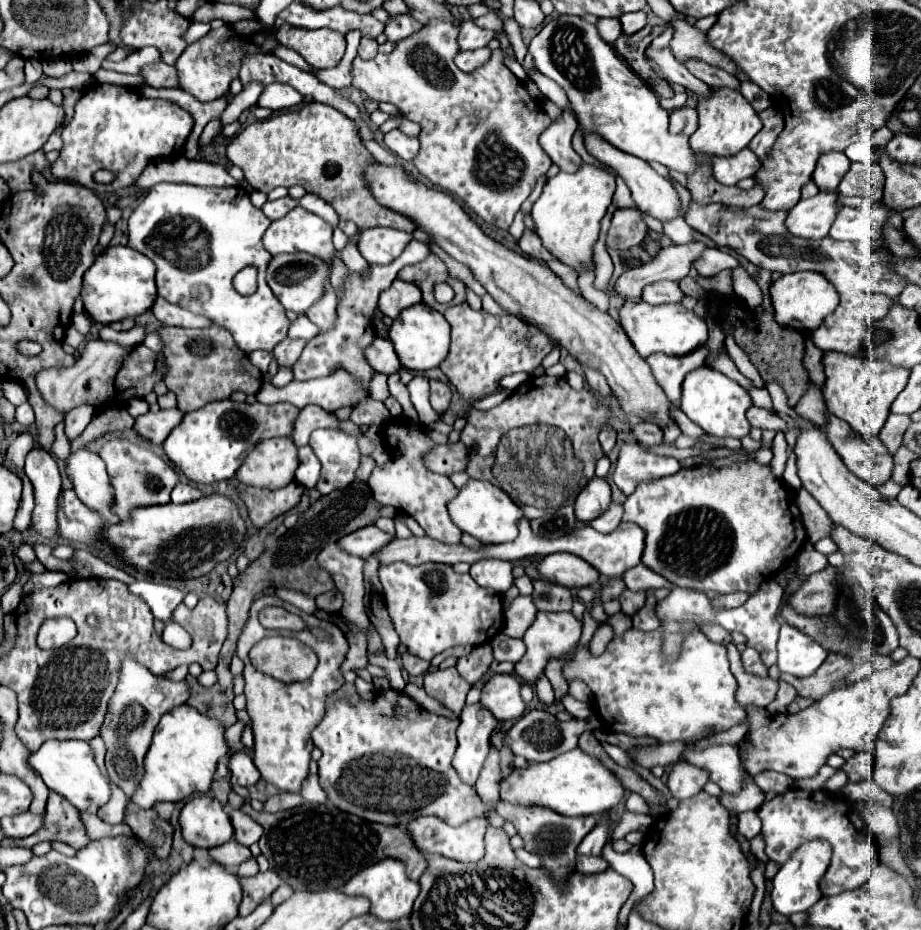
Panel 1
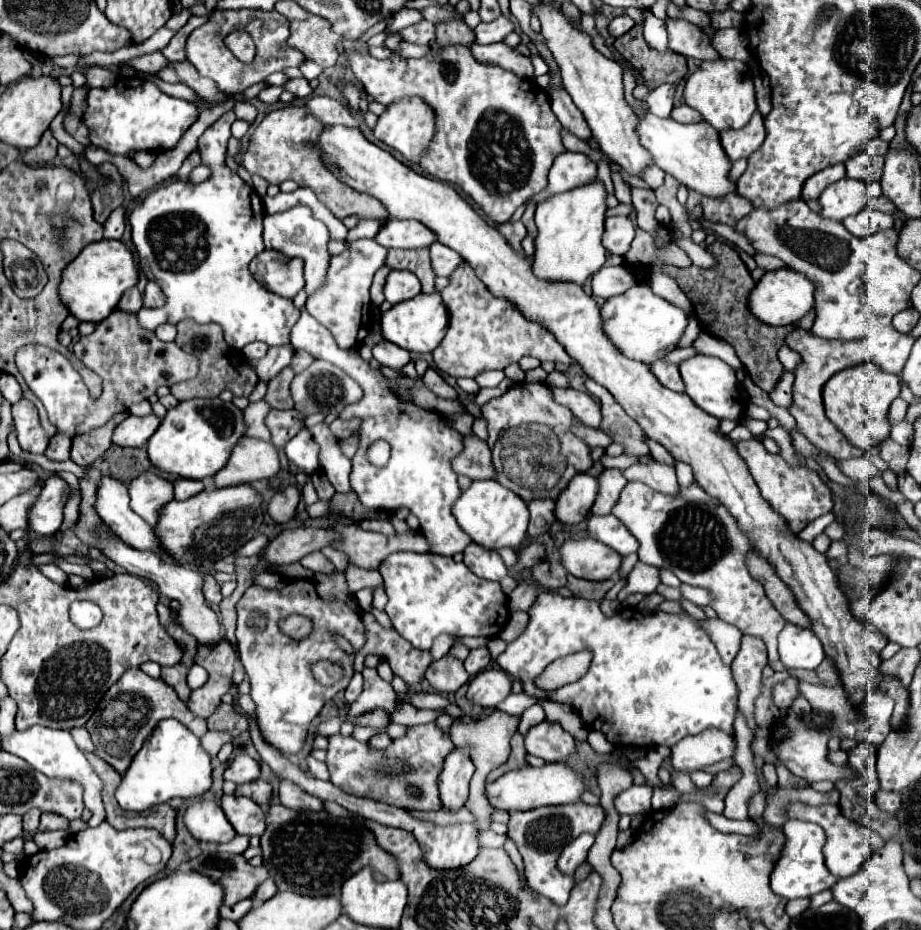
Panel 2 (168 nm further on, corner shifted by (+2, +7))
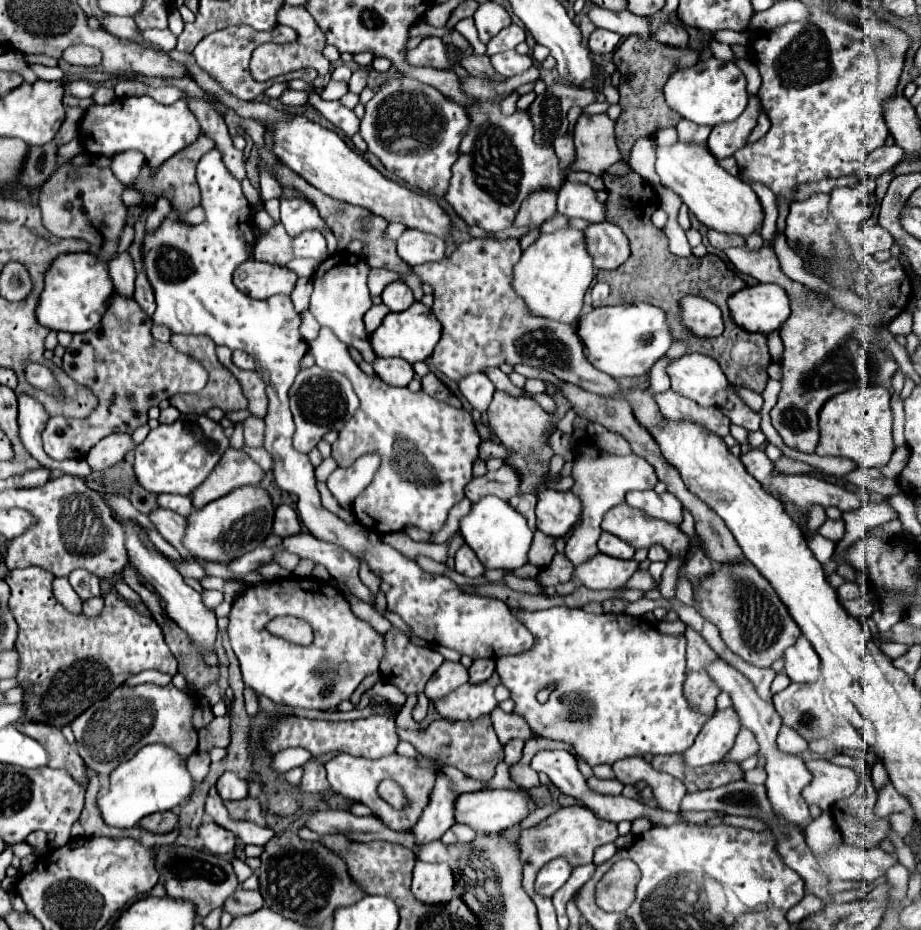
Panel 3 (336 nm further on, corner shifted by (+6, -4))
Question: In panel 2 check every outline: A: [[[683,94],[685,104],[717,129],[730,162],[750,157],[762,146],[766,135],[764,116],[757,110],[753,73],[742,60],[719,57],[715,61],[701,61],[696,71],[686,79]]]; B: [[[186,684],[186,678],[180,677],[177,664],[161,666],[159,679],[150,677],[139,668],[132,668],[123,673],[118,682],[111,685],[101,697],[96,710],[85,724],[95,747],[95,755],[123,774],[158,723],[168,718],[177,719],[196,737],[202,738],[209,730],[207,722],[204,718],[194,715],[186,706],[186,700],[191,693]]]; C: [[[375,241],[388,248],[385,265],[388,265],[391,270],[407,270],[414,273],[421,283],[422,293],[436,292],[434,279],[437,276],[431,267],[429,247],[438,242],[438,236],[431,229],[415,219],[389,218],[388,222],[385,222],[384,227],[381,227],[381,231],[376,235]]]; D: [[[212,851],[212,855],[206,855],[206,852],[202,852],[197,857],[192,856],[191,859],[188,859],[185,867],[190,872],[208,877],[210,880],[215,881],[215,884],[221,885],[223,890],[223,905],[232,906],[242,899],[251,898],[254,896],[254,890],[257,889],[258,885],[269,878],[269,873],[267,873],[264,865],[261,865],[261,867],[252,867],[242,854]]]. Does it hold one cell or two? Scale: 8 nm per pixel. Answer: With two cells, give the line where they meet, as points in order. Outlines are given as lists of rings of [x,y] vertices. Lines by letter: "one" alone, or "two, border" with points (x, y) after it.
A: two, border (757, 110), (740, 128), (725, 128), (719, 132)
B: two, border (161, 677), (173, 689), (185, 701)
C: two, border (428, 248), (404, 249), (390, 247), (388, 249)
D: one

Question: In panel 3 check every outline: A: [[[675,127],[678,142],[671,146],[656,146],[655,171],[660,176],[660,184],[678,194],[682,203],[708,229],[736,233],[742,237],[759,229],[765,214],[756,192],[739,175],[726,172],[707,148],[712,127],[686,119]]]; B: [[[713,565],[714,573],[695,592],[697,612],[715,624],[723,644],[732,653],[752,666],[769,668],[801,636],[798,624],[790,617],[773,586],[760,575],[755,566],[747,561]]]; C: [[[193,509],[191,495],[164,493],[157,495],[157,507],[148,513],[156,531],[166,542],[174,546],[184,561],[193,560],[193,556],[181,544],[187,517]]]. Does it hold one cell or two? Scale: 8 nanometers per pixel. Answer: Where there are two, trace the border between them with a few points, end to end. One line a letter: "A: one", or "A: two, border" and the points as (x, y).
A: two, border (679, 140), (695, 141), (706, 145)
B: one
C: two, border (157, 507), (165, 507), (186, 517)

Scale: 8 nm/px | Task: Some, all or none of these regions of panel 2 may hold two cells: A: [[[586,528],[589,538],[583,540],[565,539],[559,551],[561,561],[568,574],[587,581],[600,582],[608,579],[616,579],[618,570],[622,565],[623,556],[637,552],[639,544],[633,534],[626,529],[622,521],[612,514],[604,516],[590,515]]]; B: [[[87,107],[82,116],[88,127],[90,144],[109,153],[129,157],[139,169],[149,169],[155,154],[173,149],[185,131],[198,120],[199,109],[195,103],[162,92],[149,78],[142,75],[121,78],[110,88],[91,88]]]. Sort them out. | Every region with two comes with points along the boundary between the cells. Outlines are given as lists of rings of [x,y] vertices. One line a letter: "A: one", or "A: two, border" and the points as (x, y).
A: two, border (589, 538), (606, 544), (622, 556)
B: two, border (155, 153), (142, 149), (132, 151), (129, 156)

